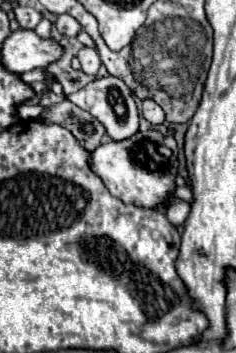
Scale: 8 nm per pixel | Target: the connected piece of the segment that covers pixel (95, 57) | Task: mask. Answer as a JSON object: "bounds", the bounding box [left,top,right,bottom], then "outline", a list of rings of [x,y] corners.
{"bounds":[77,46,101,76],"outline":[[[83,46],[83,48],[79,50],[77,58],[79,58],[79,62],[81,62],[81,70],[83,70],[85,74],[91,74],[91,76],[97,74],[97,70],[99,70],[99,66],[101,66],[101,60],[99,60],[99,54],[97,54],[95,48],[87,48],[87,46]]]}

